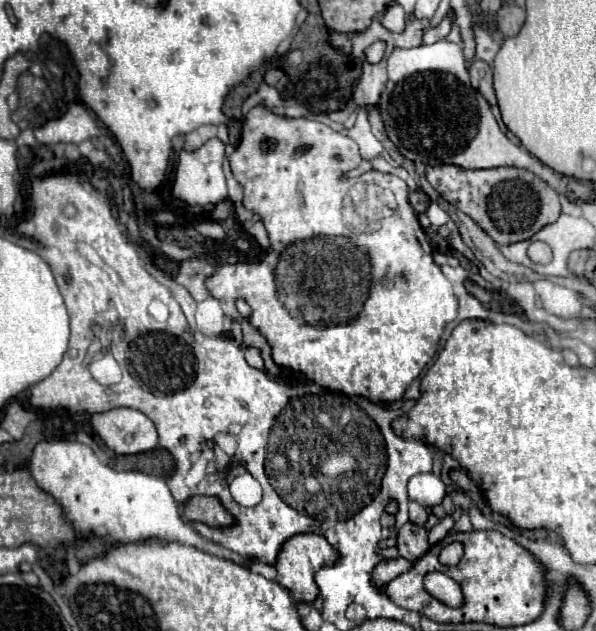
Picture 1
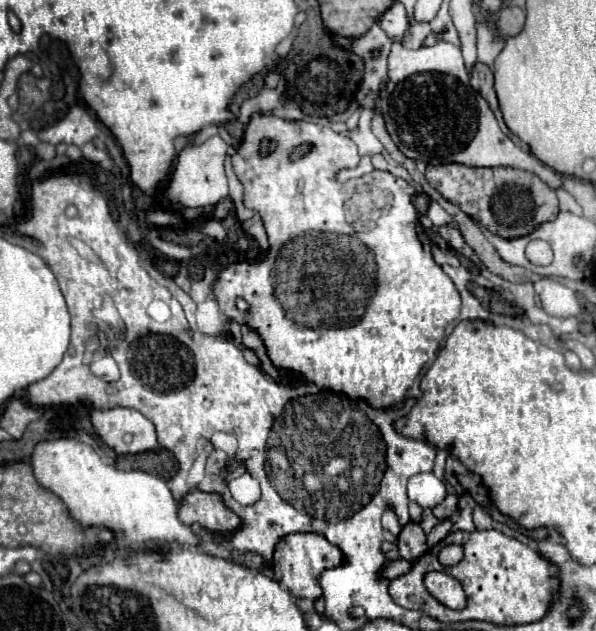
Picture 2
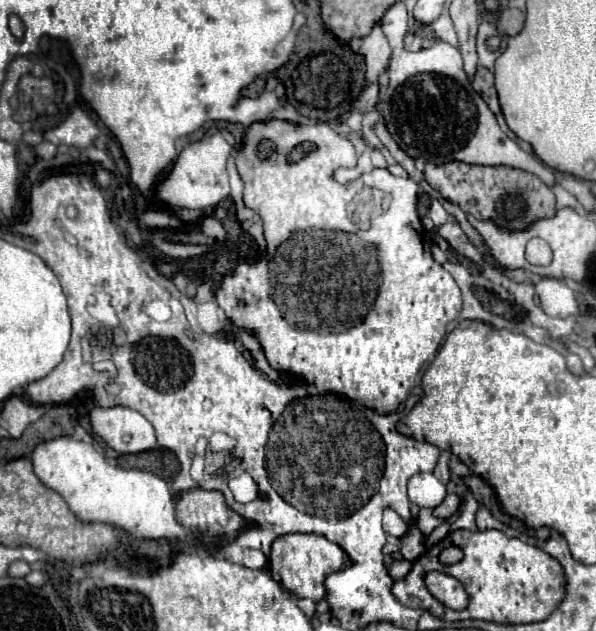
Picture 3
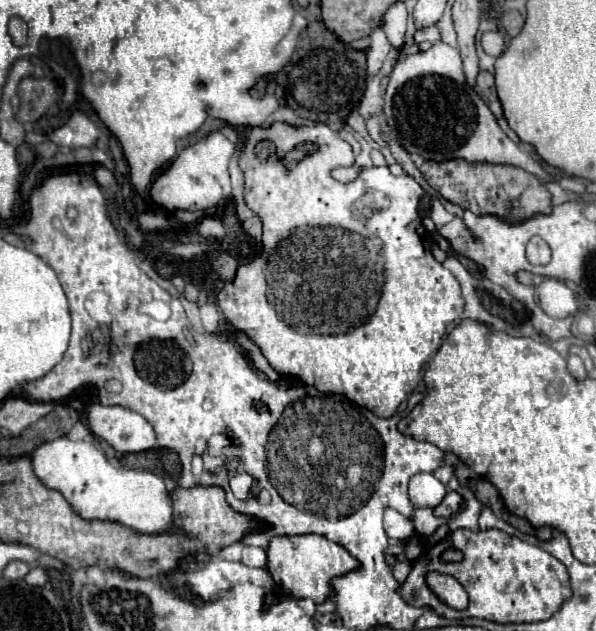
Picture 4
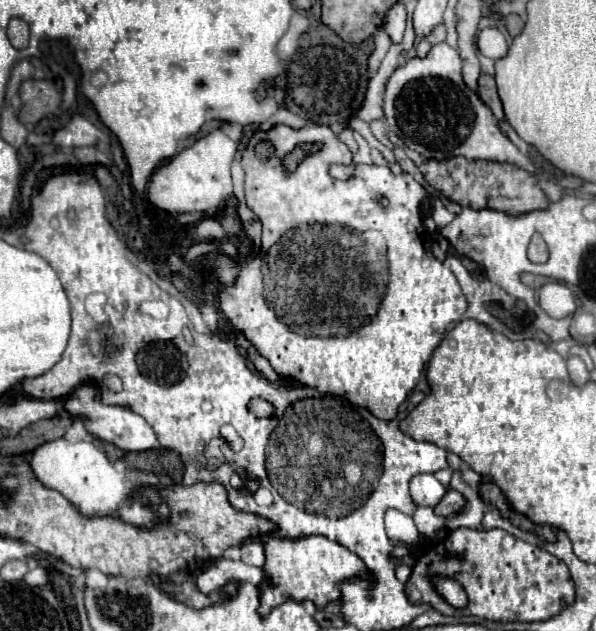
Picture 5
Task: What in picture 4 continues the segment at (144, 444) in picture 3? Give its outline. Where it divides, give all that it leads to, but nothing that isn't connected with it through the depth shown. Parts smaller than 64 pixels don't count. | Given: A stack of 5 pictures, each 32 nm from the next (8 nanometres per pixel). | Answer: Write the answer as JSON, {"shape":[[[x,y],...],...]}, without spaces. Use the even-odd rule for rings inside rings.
{"shape":[[[84,396],[74,400],[72,408],[82,408],[88,416],[90,430],[118,452],[144,452],[156,448],[154,428],[144,416],[130,408],[102,406],[98,402],[86,406]]]}

